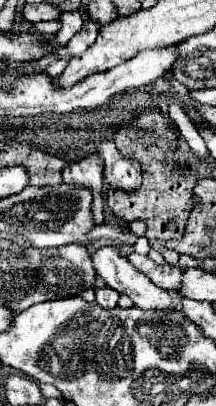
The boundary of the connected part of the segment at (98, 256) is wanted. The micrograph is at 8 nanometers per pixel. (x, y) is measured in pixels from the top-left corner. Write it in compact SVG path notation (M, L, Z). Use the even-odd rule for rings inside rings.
M114 245L98 247L96 251L92 251L90 257L92 257L92 265L94 265L96 273L104 279L104 283L106 283L108 287L116 289L118 293L128 295L128 297L134 301L136 307L140 307L140 309L154 309L154 311L178 311L178 305L176 305L174 295L172 295L170 291L158 287L156 283L152 283L152 279L150 279L146 273L142 273L140 269L136 269L136 267L128 261L128 257L124 257L124 255L120 253L118 247L114 247Z

